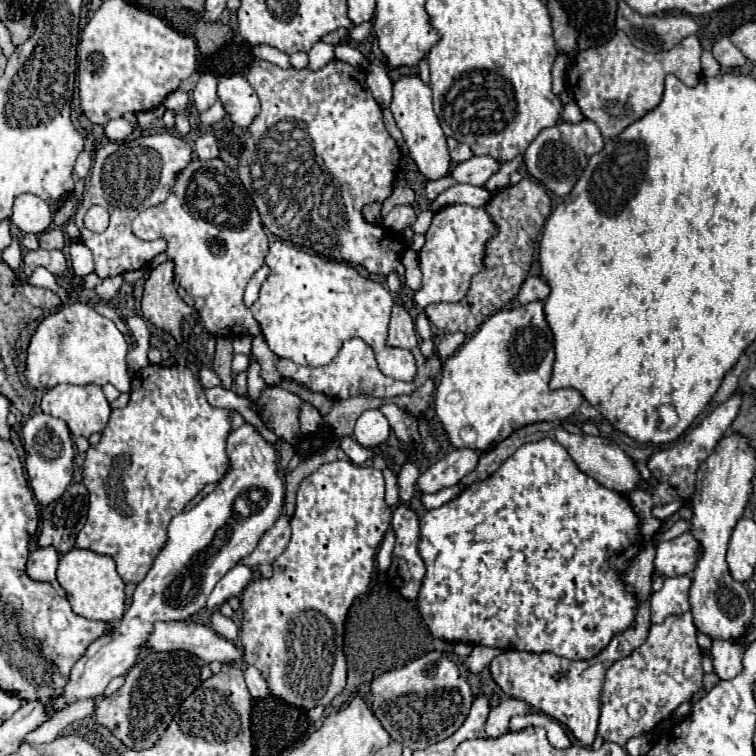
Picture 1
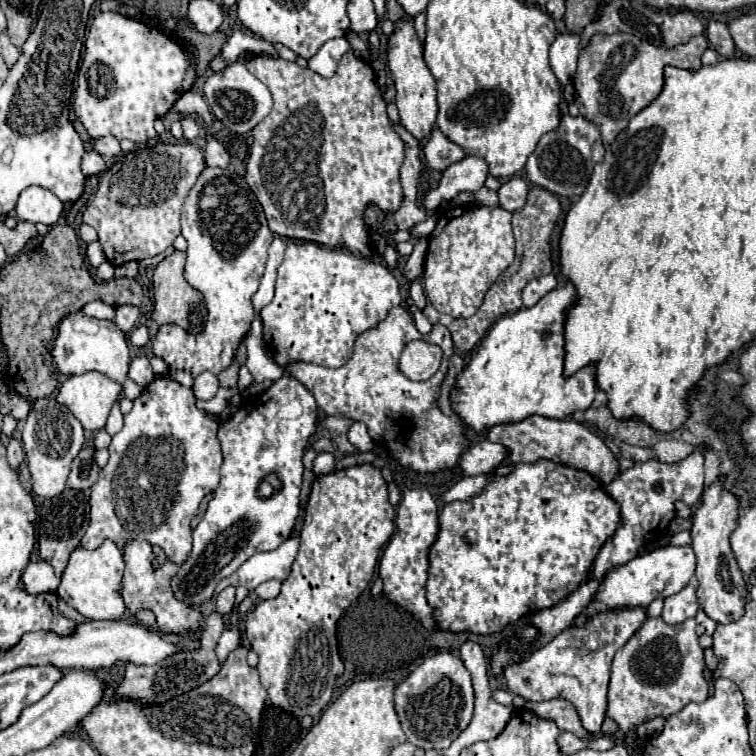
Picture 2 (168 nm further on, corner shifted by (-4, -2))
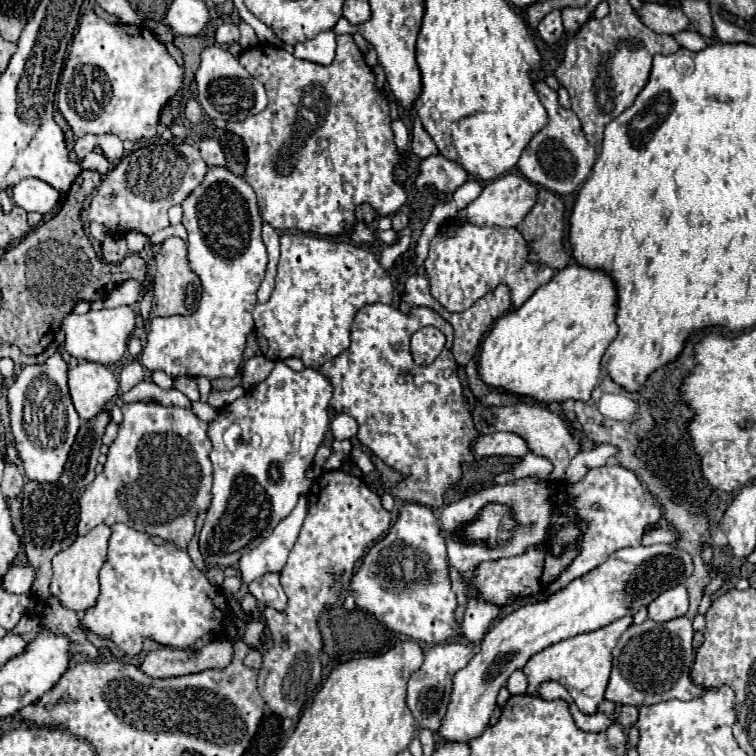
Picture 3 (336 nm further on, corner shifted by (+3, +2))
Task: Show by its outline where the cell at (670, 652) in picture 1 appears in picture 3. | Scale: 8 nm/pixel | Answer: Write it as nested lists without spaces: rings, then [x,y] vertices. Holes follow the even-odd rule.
[[[678,617],[666,623],[646,619],[642,625],[630,625],[614,647],[612,675],[606,689],[606,699],[618,705],[654,705],[668,699],[690,701],[702,695],[702,687],[690,679],[694,663],[692,621]]]

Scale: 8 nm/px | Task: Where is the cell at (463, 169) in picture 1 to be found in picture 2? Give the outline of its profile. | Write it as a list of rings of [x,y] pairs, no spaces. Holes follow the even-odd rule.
[[[465,157],[459,163],[449,165],[443,171],[439,187],[433,189],[431,193],[427,193],[425,209],[435,211],[441,205],[441,201],[453,199],[459,191],[477,191],[477,189],[481,189],[487,175],[489,175],[487,161],[479,159],[479,157]]]

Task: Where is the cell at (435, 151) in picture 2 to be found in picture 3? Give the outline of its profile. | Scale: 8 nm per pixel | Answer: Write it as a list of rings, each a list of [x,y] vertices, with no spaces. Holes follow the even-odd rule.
[[[414,119],[414,127],[412,127],[412,151],[420,157],[426,159],[430,155],[438,155],[438,149],[434,145],[434,141],[430,139],[430,135],[424,131],[420,119]]]

